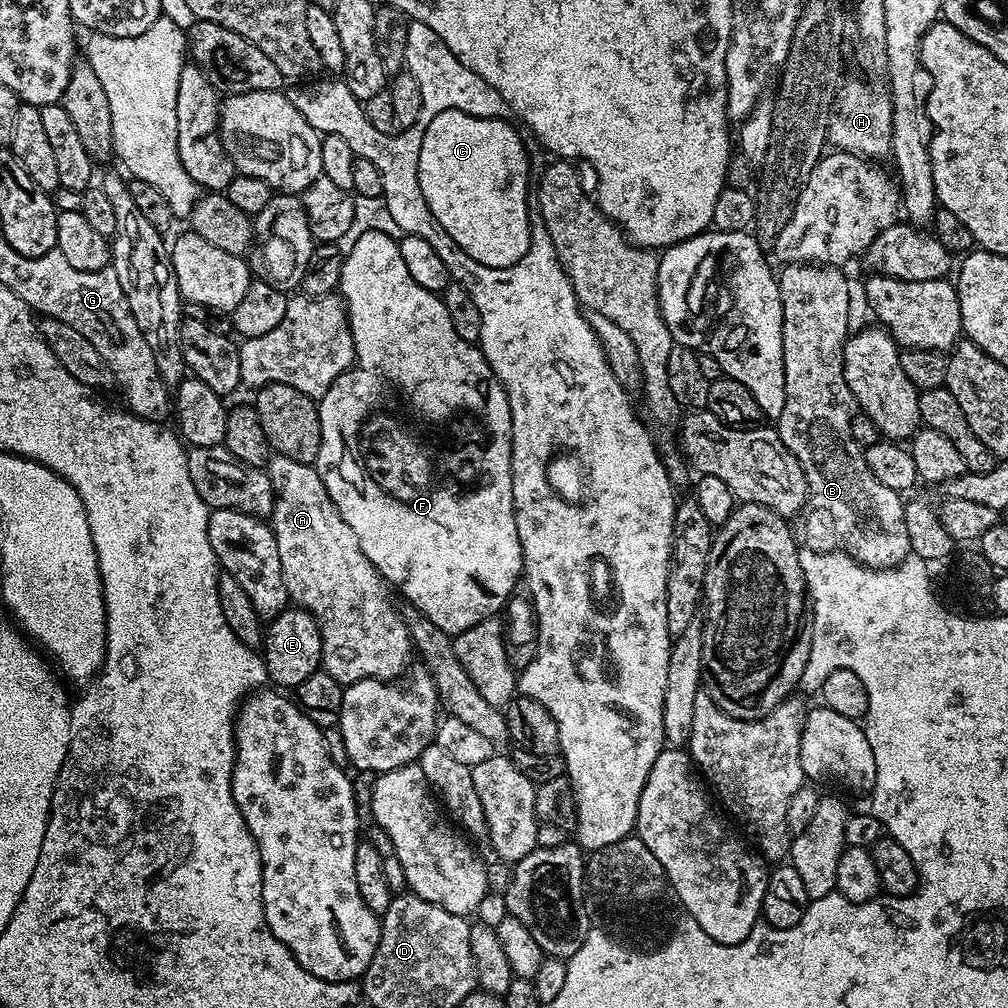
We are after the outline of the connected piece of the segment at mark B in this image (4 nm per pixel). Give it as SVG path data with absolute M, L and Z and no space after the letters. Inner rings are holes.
M814 263L790 264L779 269L778 283L780 285L780 297L782 298L782 314L784 315L782 338L784 339L786 406L782 406L782 414L778 421L778 431L780 433L780 441L784 443L786 450L790 450L790 454L794 454L794 458L798 458L808 483L808 502L802 513L802 521L804 520L803 547L809 548L811 552L847 552L849 556L853 556L858 563L866 568L895 568L896 565L902 563L910 555L912 550L910 538L906 538L905 501L902 499L901 493L890 490L890 486L882 486L882 482L878 482L878 478L874 478L874 474L870 474L870 470L866 466L864 448L862 444L859 444L852 437L852 415L857 415L858 409L854 394L850 390L850 386L846 386L846 378L844 377L844 341L850 335L848 327L848 315L850 314L849 277L847 275L843 276L840 272L843 271L839 267Z

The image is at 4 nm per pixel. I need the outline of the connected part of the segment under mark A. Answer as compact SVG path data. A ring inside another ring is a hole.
M273 455L272 461L266 469L272 489L276 491L274 498L274 506L272 507L272 515L270 523L272 533L278 542L278 558L282 562L282 578L286 582L286 590L288 591L288 599L295 607L304 609L318 622L320 627L320 637L322 638L322 657L323 671L329 672L339 684L347 686L358 682L359 680L387 680L395 681L396 676L400 676L408 668L408 655L413 655L412 637L408 631L408 625L404 623L401 609L392 605L392 600L388 597L390 593L389 585L386 583L380 571L370 562L370 558L366 558L366 554L362 554L362 550L358 546L358 537L355 536L354 530L350 530L350 526L346 526L346 518L342 518L342 514L338 510L338 506L334 506L334 502L330 498L330 494L326 490L326 486L322 482L322 478L317 474L315 467L311 464L303 464L295 461L292 457L284 457L282 455Z

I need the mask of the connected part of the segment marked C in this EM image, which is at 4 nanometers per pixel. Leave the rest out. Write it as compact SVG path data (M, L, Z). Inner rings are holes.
M444 110L441 114L436 114L427 124L426 132L423 134L422 147L419 151L419 189L422 190L422 196L426 199L426 204L430 207L433 218L438 221L444 230L453 238L455 244L474 258L480 265L487 268L502 269L512 268L518 263L529 250L529 244L532 241L532 218L528 210L530 208L530 184L528 188L528 156L526 148L519 134L509 125L510 122L503 118L488 118L476 115L466 114L465 111Z

